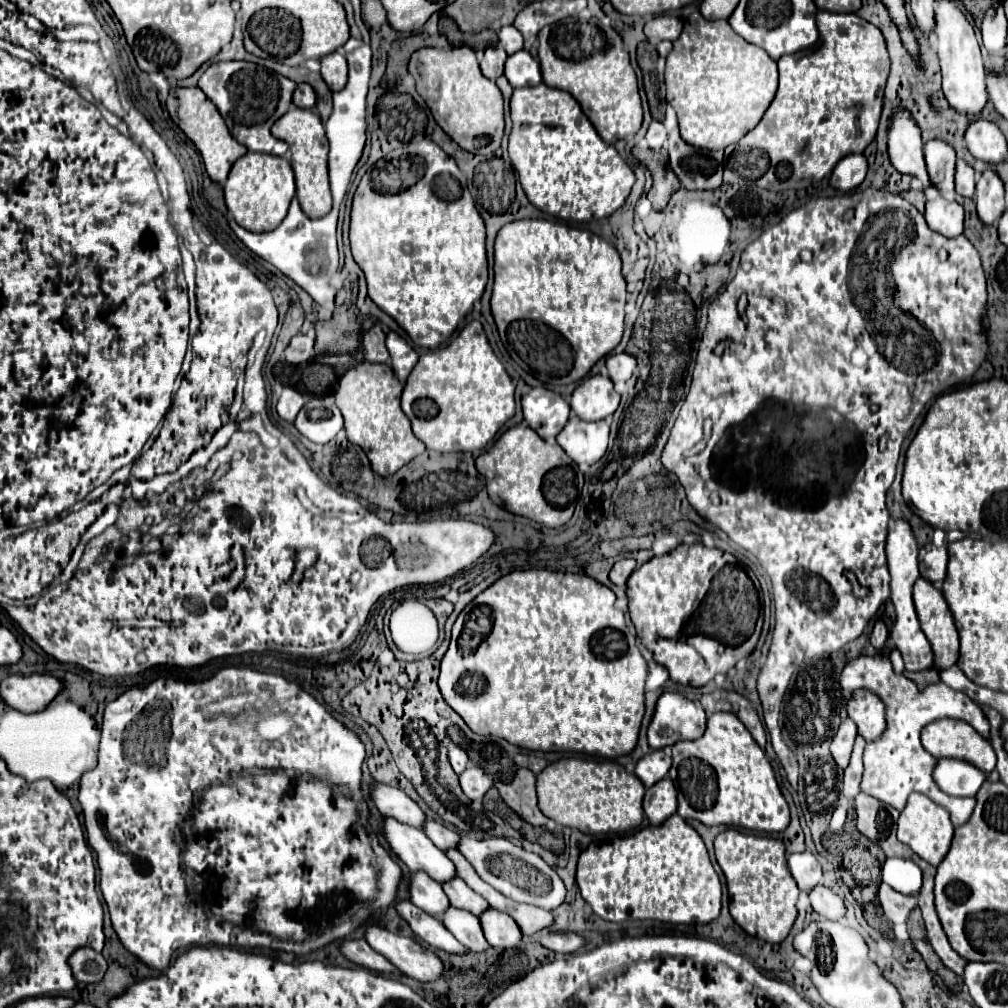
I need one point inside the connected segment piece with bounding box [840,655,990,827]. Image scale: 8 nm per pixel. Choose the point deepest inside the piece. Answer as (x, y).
(897, 764)

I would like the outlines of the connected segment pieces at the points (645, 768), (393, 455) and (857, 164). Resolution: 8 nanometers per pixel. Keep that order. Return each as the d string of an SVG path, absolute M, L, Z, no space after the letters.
M662 749L650 751L638 761L636 775L638 779L642 779L644 787L652 787L658 779L664 779L668 775L670 765L672 765L672 759Z
M362 361L356 367L348 369L336 387L336 403L344 415L344 429L350 443L362 447L370 459L372 469L382 475L394 475L414 457L426 451L424 443L412 433L410 421L400 409L402 383L394 375L392 367L386 363L368 363Z
M846 155L846 159L842 159L838 167L834 167L830 185L840 191L852 191L864 181L866 171L868 171L868 161L864 155Z

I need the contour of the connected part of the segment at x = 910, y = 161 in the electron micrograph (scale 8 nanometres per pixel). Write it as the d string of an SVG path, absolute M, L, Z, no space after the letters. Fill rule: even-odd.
M894 107L888 117L888 155L890 163L902 175L918 177L926 187L931 187L922 155L922 137L920 129L914 123L914 117L904 107Z

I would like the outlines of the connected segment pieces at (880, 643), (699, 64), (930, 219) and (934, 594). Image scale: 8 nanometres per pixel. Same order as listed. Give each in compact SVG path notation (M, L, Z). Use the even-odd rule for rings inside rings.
M878 619L878 621L876 621L876 625L874 625L874 629L872 629L872 635L870 635L870 641L872 641L874 649L882 651L882 647L884 647L886 639L888 639L888 629L886 629L886 623L884 623L882 619Z
M696 11L684 21L682 35L674 41L674 49L666 57L666 99L674 107L678 117L680 137L702 149L724 149L736 141L740 141L748 131L752 131L762 115L766 113L768 105L772 103L778 87L778 69L776 61L770 59L760 47L746 43L740 35L732 31L732 27L718 19L708 21Z
M930 195L924 211L926 223L944 237L956 237L964 229L964 209L956 201L946 201L940 195Z
M920 577L914 585L914 603L922 631L934 649L936 669L952 667L958 661L958 631L942 591Z

